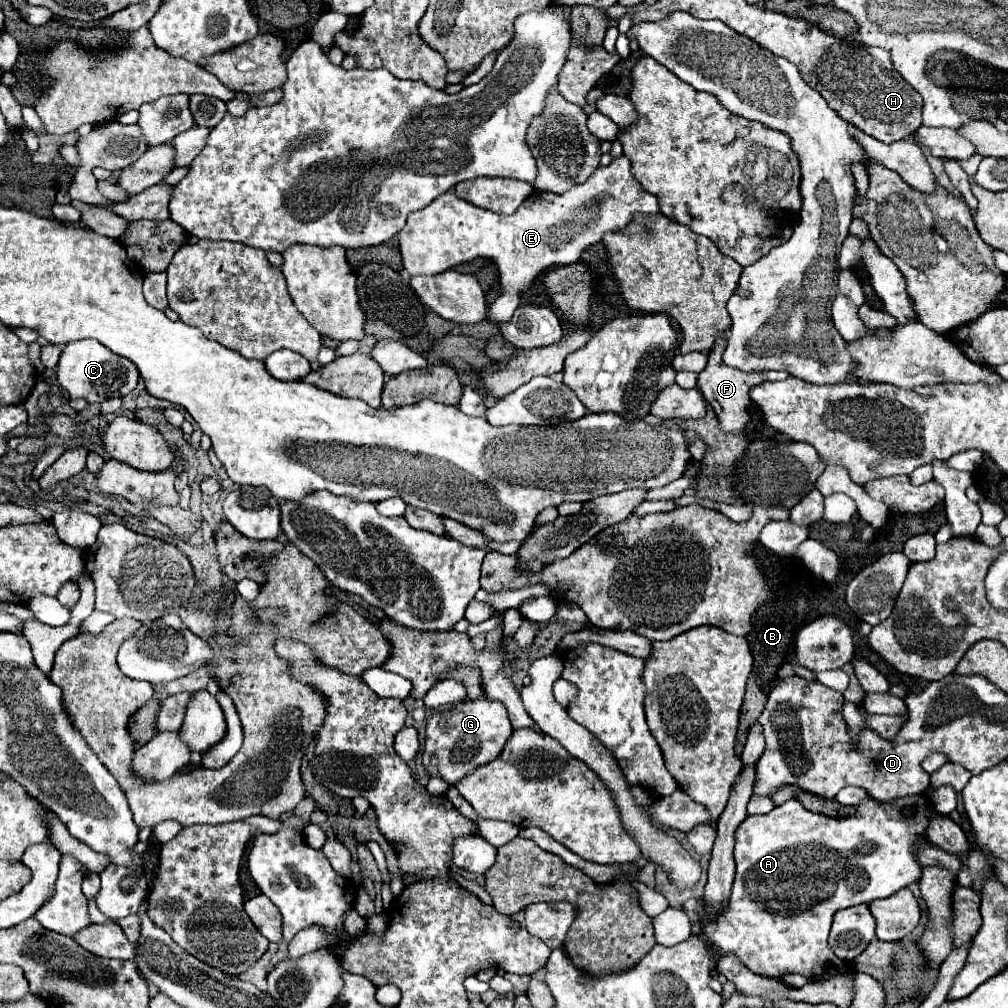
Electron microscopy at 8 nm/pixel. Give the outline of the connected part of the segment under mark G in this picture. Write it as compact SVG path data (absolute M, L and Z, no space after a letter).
M486 697L468 703L462 701L450 709L436 713L426 723L428 725L422 763L430 775L442 777L448 785L454 785L456 779L462 779L468 771L474 771L478 765L484 765L500 755L506 739L512 735L506 707Z

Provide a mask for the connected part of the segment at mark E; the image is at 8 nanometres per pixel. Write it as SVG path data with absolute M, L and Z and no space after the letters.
M622 155L608 167L598 167L586 183L572 187L564 195L532 191L512 215L478 209L456 197L454 191L442 193L424 209L408 215L398 241L408 275L442 273L476 257L492 259L500 273L502 293L488 315L504 323L518 309L522 295L534 285L538 275L576 263L584 249L602 241L606 231L624 229L636 211L658 213L658 201L632 177L630 161Z

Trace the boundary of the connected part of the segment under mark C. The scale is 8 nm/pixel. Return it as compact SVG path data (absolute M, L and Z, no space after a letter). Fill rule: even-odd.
M82 339L82 341L72 341L64 347L60 361L56 365L56 377L60 387L68 391L70 399L86 399L92 405L108 397L124 397L126 393L134 391L140 373L130 359L112 353L94 339Z

